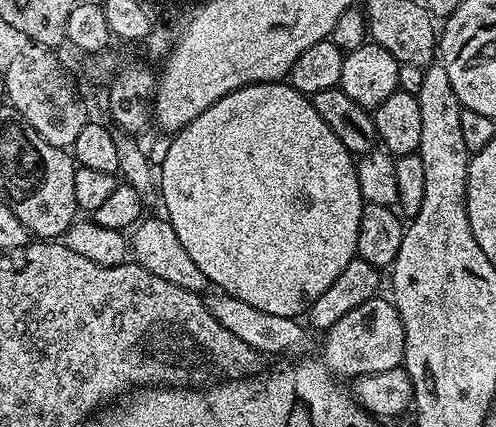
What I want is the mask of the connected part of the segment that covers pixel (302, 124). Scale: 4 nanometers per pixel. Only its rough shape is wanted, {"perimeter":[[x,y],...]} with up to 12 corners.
{"perimeter":[[289,81],[170,138],[209,285],[297,319],[358,252],[355,155]]}

